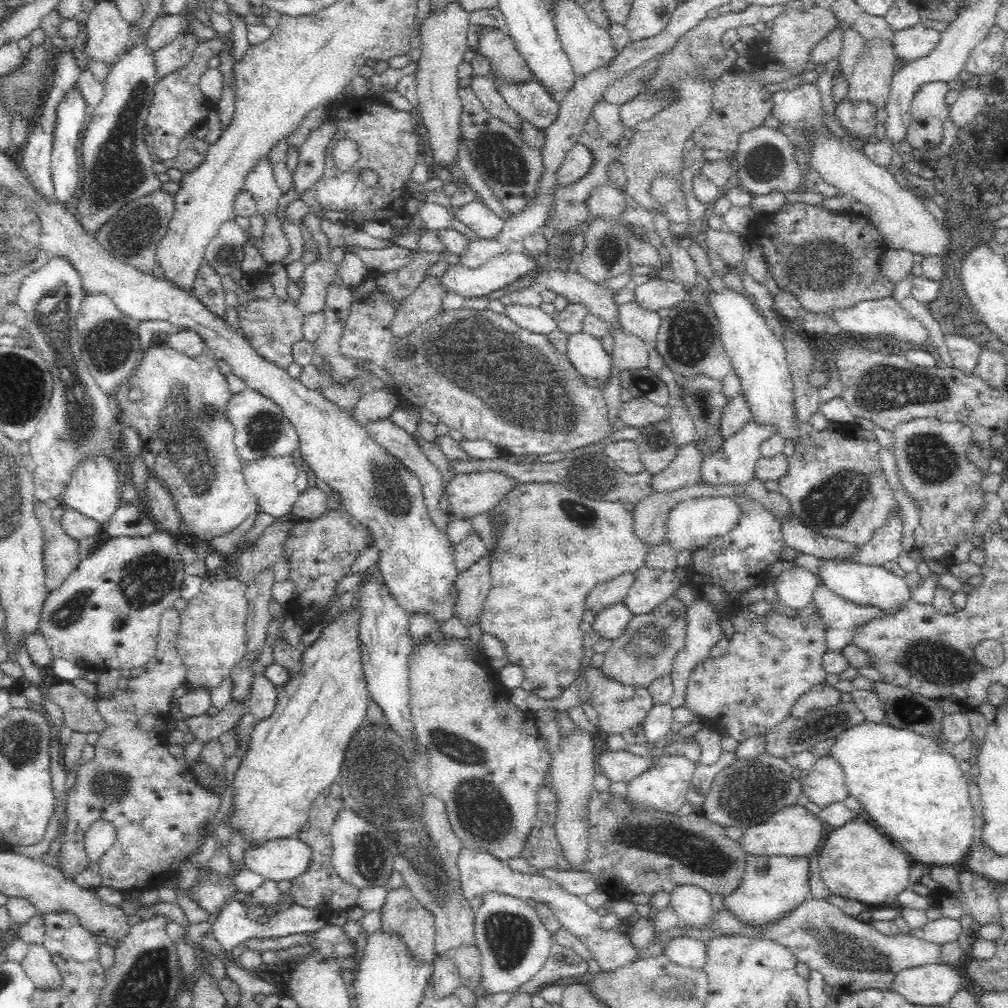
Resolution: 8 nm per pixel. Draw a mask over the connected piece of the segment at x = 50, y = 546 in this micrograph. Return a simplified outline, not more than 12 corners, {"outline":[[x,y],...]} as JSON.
{"outline":[[35,500],[43,528],[49,592],[79,563],[79,542],[64,532],[46,502]]}

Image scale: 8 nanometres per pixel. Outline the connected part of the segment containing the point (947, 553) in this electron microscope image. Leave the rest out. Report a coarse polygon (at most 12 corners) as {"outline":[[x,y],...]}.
{"outline":[[919,418],[892,431],[919,508],[914,549],[948,564],[983,504],[969,426]]}

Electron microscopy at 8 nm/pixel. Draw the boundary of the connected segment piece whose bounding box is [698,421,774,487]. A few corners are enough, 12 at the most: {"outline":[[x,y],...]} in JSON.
{"outline":[[754,421],[700,462],[702,485],[747,485],[774,429]]}

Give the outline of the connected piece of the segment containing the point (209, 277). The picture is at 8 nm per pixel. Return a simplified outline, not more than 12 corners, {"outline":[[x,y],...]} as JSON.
{"outline":[[204,260],[192,294],[224,319],[225,291],[218,272]]}

